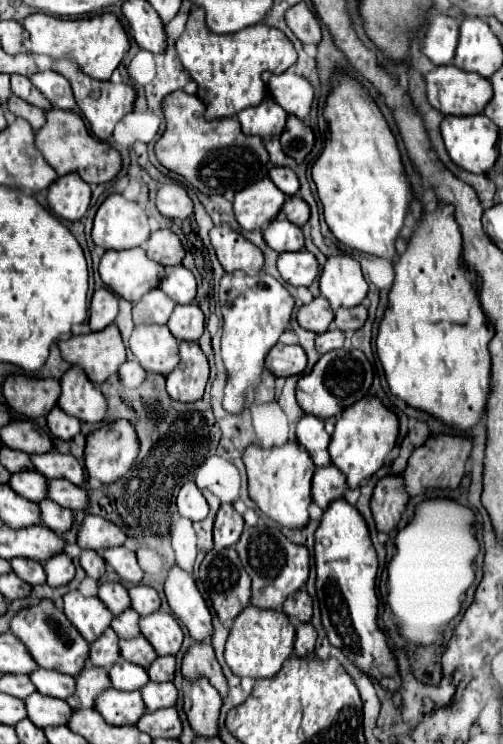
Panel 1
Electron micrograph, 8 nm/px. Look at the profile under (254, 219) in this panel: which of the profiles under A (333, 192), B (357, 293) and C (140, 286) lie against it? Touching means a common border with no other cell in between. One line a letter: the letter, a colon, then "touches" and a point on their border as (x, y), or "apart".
A: apart
B: apart
C: apart

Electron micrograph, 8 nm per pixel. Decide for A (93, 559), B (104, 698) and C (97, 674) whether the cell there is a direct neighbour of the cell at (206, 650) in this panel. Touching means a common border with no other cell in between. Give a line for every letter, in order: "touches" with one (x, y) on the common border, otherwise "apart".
A: apart
B: apart
C: apart

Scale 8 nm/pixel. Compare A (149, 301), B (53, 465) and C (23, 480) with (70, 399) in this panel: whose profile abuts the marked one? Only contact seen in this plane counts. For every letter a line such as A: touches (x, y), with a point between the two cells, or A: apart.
A: apart
B: apart
C: apart

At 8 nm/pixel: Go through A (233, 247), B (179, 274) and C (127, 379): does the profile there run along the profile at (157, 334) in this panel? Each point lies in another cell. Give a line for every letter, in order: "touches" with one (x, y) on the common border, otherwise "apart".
A: apart
B: apart
C: touches (141, 366)

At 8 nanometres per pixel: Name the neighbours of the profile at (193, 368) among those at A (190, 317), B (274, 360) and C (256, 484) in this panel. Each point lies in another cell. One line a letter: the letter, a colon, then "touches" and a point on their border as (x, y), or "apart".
A: touches (188, 341)
B: apart
C: apart

